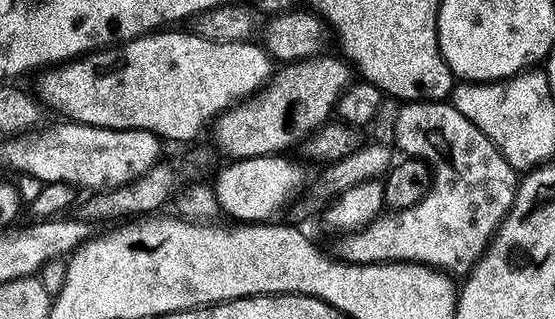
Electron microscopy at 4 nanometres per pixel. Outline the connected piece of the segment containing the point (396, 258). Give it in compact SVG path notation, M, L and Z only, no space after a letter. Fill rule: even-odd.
M408 101L396 115L396 124L392 135L405 156L423 159L432 168L432 188L428 196L418 205L408 207L396 213L388 213L376 219L368 227L345 238L340 247L343 262L356 263L422 263L426 267L435 267L445 273L467 273L479 262L492 242L500 222L507 218L508 211L516 196L518 173L502 157L502 153L450 101L422 103Z

